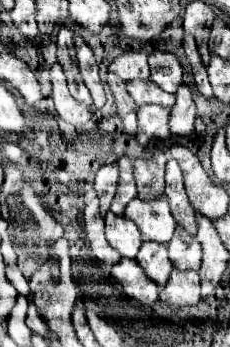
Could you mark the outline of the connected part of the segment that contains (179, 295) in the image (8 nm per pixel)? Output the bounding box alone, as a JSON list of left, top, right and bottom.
[161,271,199,305]

